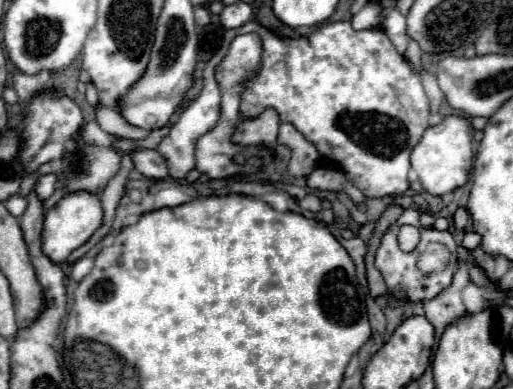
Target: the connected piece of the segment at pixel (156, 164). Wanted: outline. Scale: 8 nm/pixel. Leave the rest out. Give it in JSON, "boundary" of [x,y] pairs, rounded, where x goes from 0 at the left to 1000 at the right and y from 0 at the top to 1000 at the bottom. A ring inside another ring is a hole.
{"boundary":[[[277,386],[277,391],[261,391],[257,396],[257,416],[261,432],[281,447],[285,458],[300,458],[300,463],[316,463],[327,452],[327,432],[320,406],[308,396],[308,386]]]}

